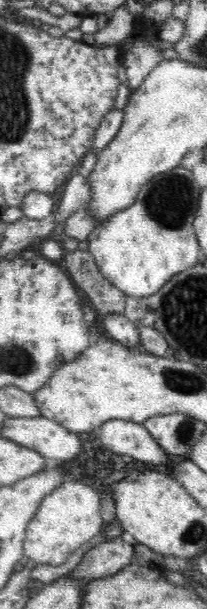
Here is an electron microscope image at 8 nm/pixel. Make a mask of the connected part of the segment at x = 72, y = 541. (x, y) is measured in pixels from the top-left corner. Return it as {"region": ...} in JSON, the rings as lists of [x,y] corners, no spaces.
{"region":[[[64,480],[50,495],[44,497],[34,518],[26,526],[24,555],[31,563],[60,566],[72,552],[88,544],[102,528],[100,494],[82,482]]]}

